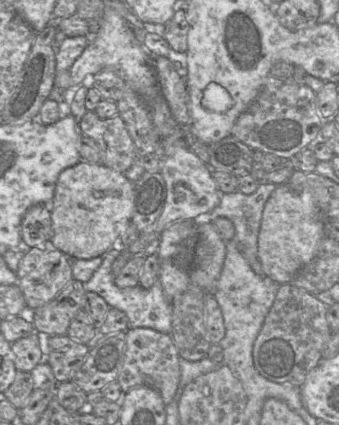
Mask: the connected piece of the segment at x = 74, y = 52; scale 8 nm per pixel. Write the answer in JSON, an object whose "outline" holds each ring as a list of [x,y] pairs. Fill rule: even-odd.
{"outline":[[[86,36],[67,37],[56,54],[55,86],[49,96],[57,102],[62,101],[62,94],[70,87],[69,69],[88,45]]]}

